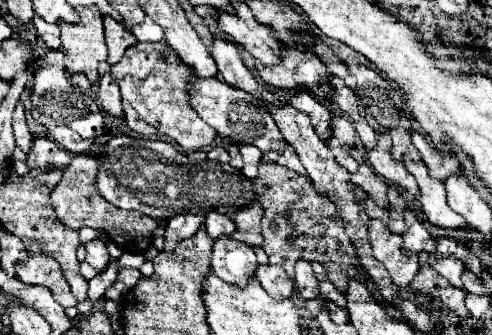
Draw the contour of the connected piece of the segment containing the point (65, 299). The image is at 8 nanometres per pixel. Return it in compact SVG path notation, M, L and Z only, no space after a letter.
M31 255L27 261L17 265L17 279L23 281L25 285L43 285L47 287L55 301L63 307L75 307L77 299L73 297L63 271L57 261L45 255Z

